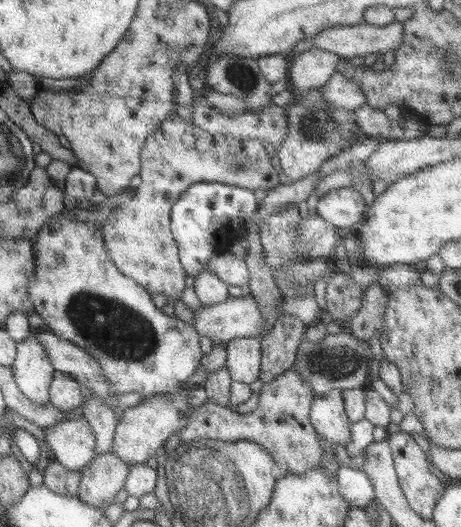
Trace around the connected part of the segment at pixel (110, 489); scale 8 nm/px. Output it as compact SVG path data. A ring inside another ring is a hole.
M111 453L95 457L91 464L81 471L80 490L77 497L86 502L88 506L105 511L114 502L118 491L122 490L130 470L130 465L126 465Z

